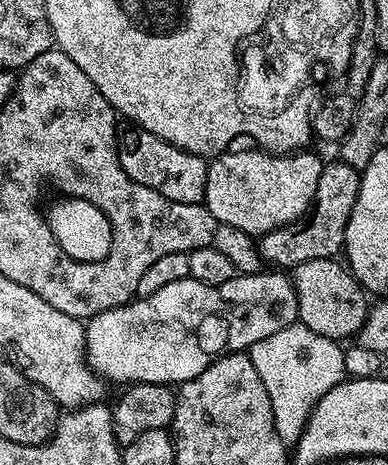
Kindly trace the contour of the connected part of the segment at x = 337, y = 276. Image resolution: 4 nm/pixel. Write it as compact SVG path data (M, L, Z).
M330 258L300 263L297 267L291 268L290 278L292 280L292 290L296 297L299 322L310 328L314 333L318 333L327 339L348 341L344 339L350 338L351 335L352 338L359 336L362 325L368 319L370 299L359 281L352 276L352 272L348 270L347 266L343 262L336 262L340 261Z

